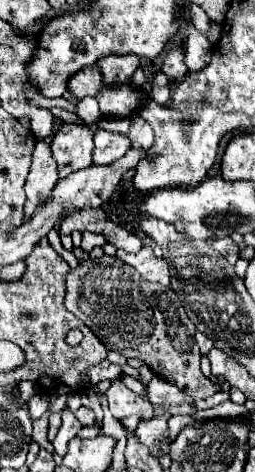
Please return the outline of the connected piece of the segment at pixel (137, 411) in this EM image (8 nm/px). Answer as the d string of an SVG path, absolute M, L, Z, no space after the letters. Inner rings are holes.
M115 379L111 383L111 387L105 391L105 397L109 401L109 411L119 421L129 417L129 415L141 415L145 419L153 417L153 407L151 407L149 399L145 399L143 395L133 393L119 379Z

